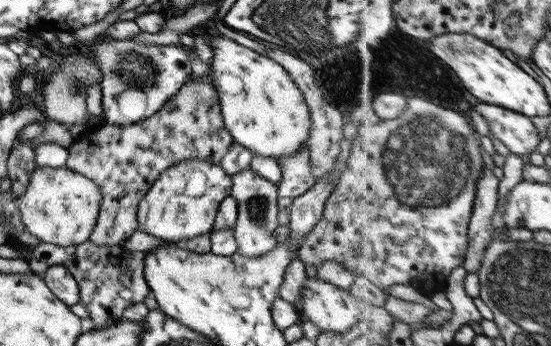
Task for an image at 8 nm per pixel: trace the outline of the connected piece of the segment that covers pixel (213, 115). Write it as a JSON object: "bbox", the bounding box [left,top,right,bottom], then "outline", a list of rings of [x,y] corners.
{"bbox":[66,71,234,247],"outline":[[[210,71],[200,78],[191,73],[178,94],[150,118],[126,126],[102,124],[95,129],[87,127],[84,133],[73,139],[66,166],[92,180],[102,192],[100,214],[90,242],[96,246],[119,247],[138,230],[140,199],[160,173],[186,159],[220,164],[232,143],[234,140],[225,128],[219,94],[212,84]]]}

